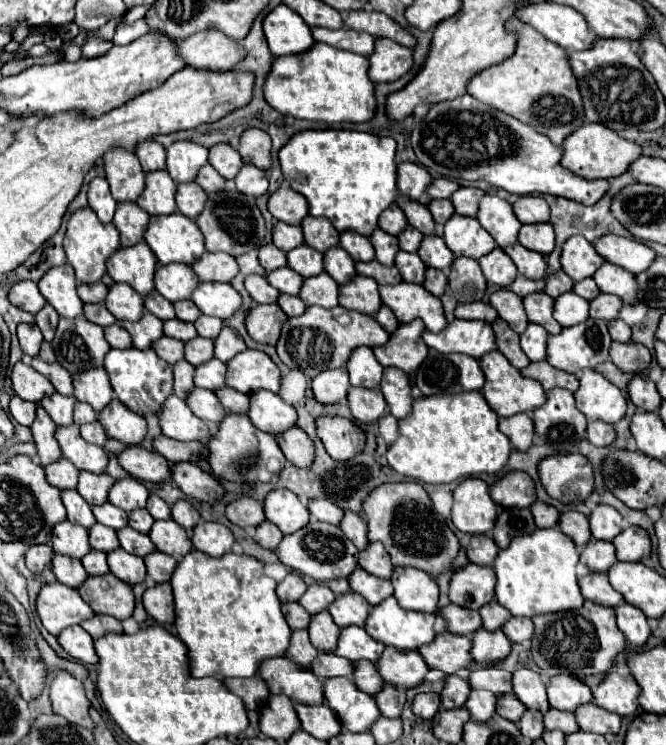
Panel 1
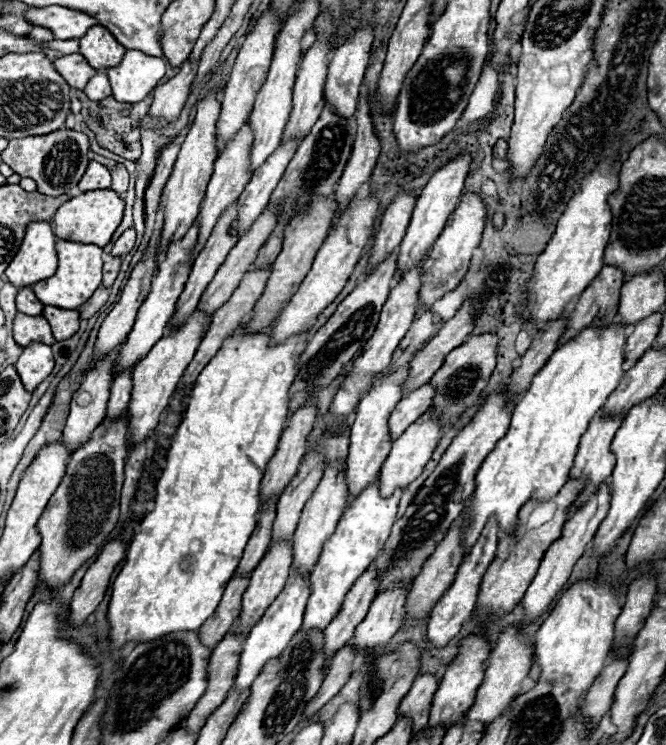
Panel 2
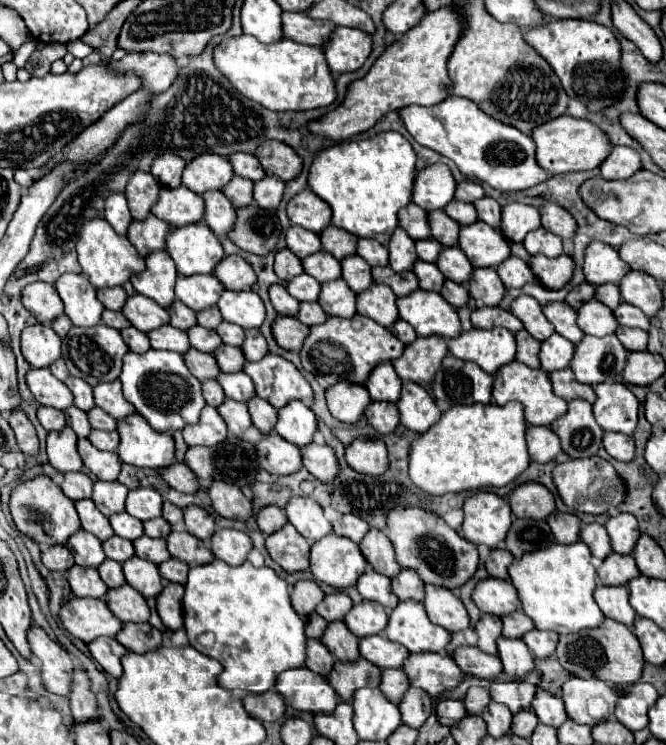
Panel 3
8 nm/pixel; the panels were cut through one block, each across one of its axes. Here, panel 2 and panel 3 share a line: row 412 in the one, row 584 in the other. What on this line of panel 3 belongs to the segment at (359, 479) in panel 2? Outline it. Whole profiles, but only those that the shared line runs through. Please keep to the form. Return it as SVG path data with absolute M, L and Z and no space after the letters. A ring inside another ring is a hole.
M366 570L358 578L356 588L358 588L362 598L374 600L374 602L382 604L386 610L392 610L398 604L398 598L396 598L396 594L392 592L392 586L390 586L390 578L382 576L374 570Z

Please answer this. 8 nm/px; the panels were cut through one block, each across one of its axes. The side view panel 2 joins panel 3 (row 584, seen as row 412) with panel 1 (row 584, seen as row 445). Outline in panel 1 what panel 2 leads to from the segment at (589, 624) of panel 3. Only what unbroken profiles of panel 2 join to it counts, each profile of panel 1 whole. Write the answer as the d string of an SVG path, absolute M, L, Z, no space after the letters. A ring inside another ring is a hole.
M536 530L526 538L514 538L506 550L500 550L496 572L496 600L512 612L512 616L532 618L538 614L554 614L566 610L578 610L584 604L578 586L578 558L576 544L560 530Z

